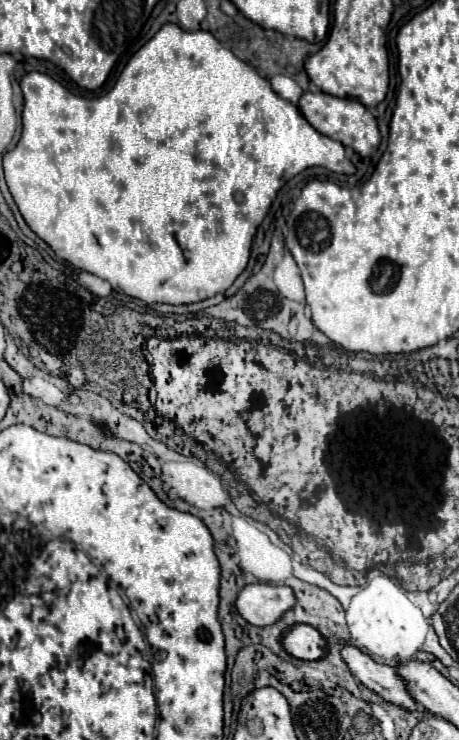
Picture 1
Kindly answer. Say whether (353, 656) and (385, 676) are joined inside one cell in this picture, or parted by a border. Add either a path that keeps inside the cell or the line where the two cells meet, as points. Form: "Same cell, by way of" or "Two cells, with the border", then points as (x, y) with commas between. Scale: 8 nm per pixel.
Same cell, by way of (372, 674)

